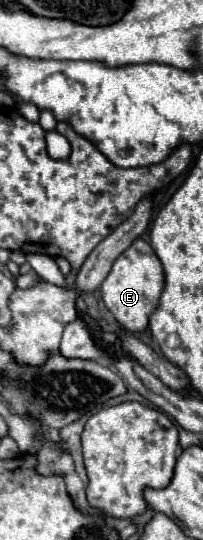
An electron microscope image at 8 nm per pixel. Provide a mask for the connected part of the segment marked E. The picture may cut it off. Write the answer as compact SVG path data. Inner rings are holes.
M136 239L112 265L110 275L102 281L100 291L104 305L114 315L114 319L128 331L144 331L148 327L150 315L156 311L160 295L164 289L164 269L144 239Z

